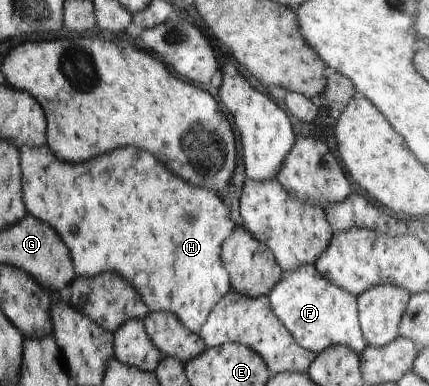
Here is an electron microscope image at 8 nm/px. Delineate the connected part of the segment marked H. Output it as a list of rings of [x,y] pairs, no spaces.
[[[22,146],[20,155],[24,155],[23,199],[26,201],[27,213],[34,215],[40,221],[46,221],[48,225],[56,227],[56,231],[60,231],[60,235],[64,235],[64,243],[68,243],[68,247],[72,247],[72,259],[76,259],[74,266],[77,275],[94,278],[94,275],[98,275],[102,271],[114,271],[114,273],[122,275],[128,283],[132,283],[138,293],[142,293],[141,298],[145,305],[149,307],[149,311],[164,310],[174,314],[192,333],[200,333],[201,327],[207,320],[208,313],[212,311],[212,307],[230,289],[228,271],[224,269],[224,265],[220,261],[220,245],[228,237],[228,233],[232,233],[234,227],[232,227],[228,207],[222,203],[222,199],[216,193],[184,183],[182,179],[172,175],[172,171],[168,171],[162,163],[158,163],[152,155],[148,155],[148,151],[136,151],[136,147],[124,147],[124,149],[110,151],[108,155],[100,155],[100,157],[92,159],[92,163],[66,163],[66,161],[60,161],[46,146]]]

